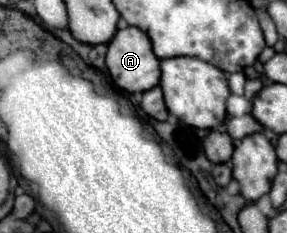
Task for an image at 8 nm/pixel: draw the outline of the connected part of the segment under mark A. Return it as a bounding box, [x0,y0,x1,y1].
[106,26,160,92]

